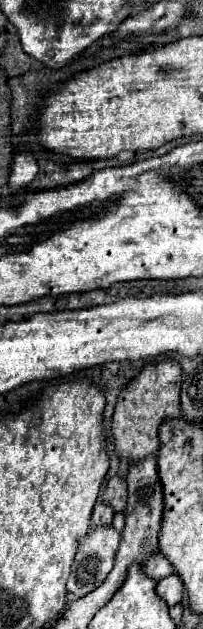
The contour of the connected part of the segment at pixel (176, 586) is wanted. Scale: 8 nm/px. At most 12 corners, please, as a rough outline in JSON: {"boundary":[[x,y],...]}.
{"boundary":[[174,575],[158,581],[158,595],[168,605],[184,597],[182,579]]}

